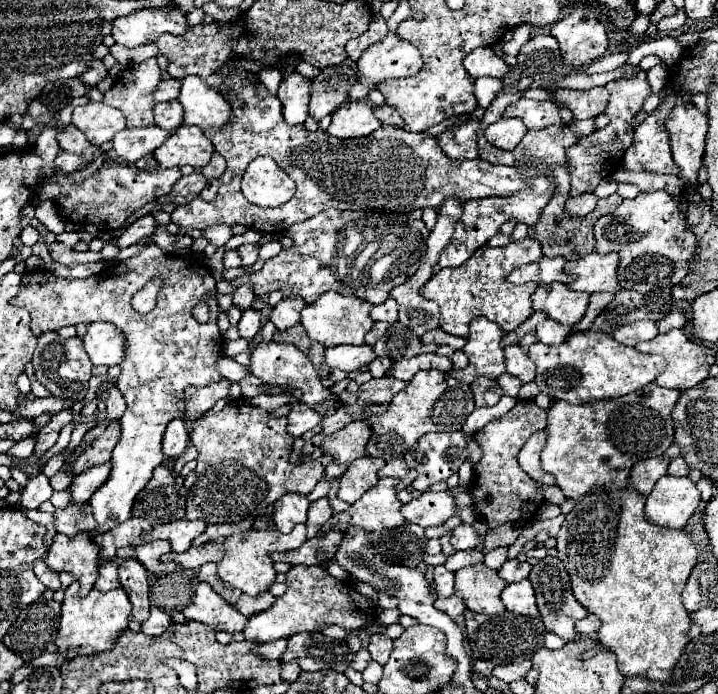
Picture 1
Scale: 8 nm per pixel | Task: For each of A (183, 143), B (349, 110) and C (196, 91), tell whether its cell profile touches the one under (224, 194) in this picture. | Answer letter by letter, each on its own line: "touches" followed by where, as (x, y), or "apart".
A: touches (209, 140)
B: touches (352, 137)
C: touches (230, 110)

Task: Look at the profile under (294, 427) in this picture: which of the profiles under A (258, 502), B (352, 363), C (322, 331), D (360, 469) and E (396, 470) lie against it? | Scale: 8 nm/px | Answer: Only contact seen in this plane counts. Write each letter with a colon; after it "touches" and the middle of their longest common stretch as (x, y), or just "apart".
A: touches (286, 428)
B: apart
C: apart
D: apart
E: apart

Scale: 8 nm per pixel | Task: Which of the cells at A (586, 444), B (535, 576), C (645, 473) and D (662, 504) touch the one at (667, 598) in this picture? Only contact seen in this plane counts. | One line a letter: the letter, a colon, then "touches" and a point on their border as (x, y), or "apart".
A: touches (617, 489)
B: touches (570, 585)
C: touches (638, 491)
D: touches (657, 523)

